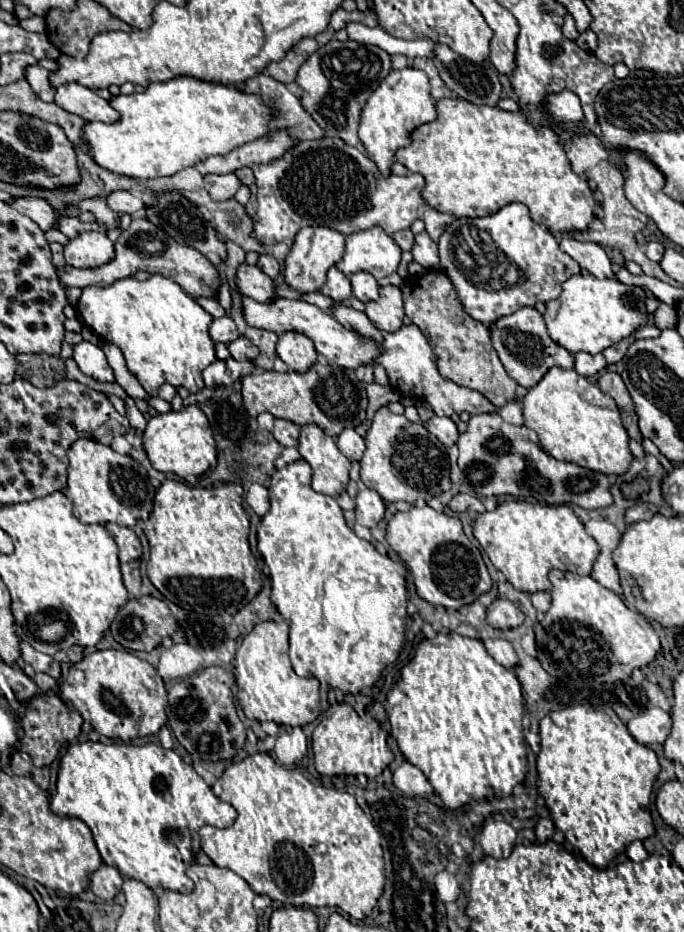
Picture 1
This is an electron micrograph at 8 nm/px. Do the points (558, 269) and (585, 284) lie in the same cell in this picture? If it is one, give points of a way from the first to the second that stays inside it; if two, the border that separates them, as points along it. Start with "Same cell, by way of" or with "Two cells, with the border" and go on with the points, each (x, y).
Two cells, with the border (546, 304), (549, 301), (552, 301), (553, 299), (559, 297), (562, 291), (562, 284), (565, 281), (567, 281), (569, 277), (578, 275), (580, 272)

